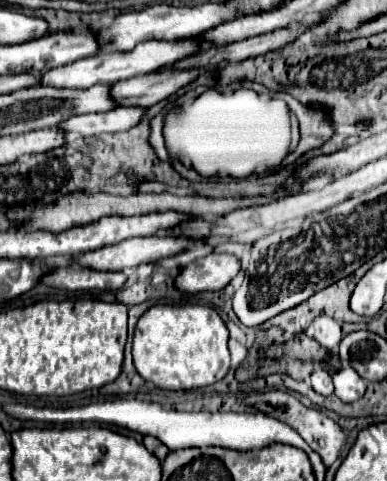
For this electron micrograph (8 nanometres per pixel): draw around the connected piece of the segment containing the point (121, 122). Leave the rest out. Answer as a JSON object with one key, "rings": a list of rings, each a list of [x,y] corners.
{"rings":[[[123,107],[123,109],[111,109],[107,113],[91,113],[91,115],[73,115],[59,123],[59,131],[63,135],[79,133],[83,137],[89,135],[101,135],[101,133],[115,133],[115,131],[127,131],[131,129],[143,115],[145,109],[135,107]]]}

